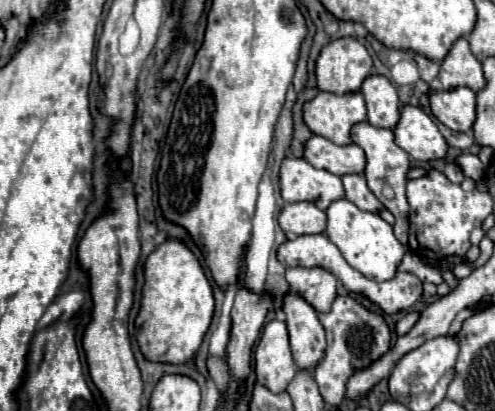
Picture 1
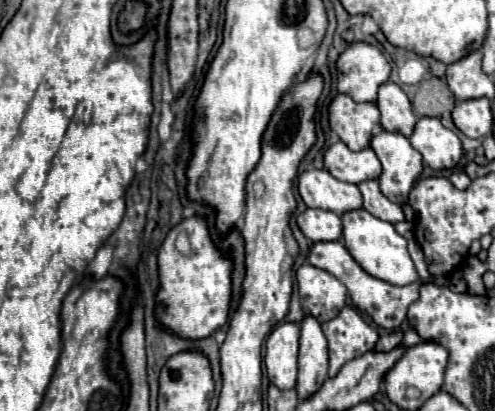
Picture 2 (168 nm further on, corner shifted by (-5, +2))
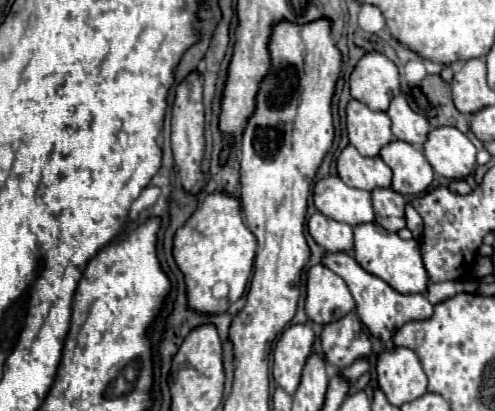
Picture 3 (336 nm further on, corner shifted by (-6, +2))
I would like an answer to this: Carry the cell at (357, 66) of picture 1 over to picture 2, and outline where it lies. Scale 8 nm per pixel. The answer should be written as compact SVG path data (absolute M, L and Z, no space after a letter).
M362 41L350 43L342 51L336 61L336 67L338 67L338 91L350 95L354 101L376 101L378 87L386 83L390 77L390 65L386 57L374 45Z

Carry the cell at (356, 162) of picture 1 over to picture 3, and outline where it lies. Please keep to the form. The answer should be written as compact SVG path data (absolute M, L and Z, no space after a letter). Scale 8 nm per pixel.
M347 145L343 149L343 153L339 155L337 159L337 171L339 171L339 177L349 185L349 187L355 187L355 189L365 189L365 191L373 191L377 187L391 187L391 169L389 165L381 159L381 157L363 157L353 145Z

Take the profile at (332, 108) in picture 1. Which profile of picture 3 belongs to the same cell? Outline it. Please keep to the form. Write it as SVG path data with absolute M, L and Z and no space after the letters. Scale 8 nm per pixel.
M355 99L347 105L347 133L349 143L365 157L377 157L381 147L395 139L387 113L375 113Z

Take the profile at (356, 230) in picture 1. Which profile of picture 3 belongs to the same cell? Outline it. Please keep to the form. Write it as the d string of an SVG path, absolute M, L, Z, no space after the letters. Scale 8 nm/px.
M365 223L355 227L355 247L353 247L355 259L357 263L369 271L371 275L383 279L385 283L389 283L397 293L403 295L427 295L427 287L429 287L429 275L427 269L423 265L421 253L419 253L419 243L415 239L405 241L401 239L397 233L387 233L385 229L381 229L375 223Z

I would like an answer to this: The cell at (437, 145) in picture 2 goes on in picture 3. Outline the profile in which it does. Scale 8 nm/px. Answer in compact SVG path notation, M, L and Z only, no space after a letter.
M455 127L431 129L423 153L435 173L447 179L465 179L477 165L475 145Z

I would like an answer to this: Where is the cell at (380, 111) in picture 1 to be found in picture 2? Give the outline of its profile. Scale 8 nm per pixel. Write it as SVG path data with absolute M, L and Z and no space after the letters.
M392 81L384 83L378 87L378 101L380 109L380 125L386 131L396 131L406 137L410 137L414 125L416 125L416 115L412 113L412 105L406 97L406 93Z

